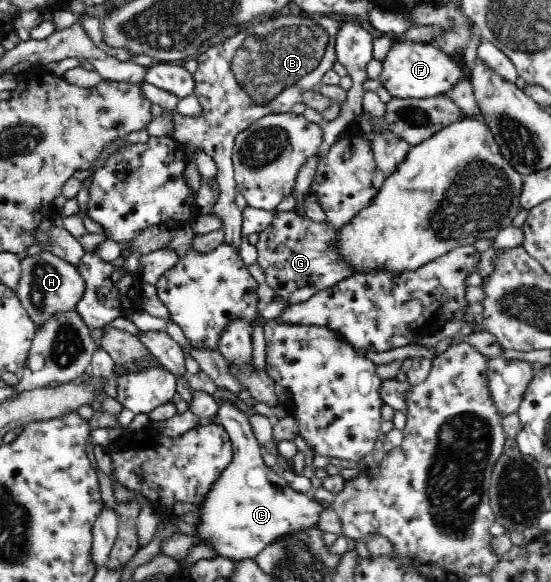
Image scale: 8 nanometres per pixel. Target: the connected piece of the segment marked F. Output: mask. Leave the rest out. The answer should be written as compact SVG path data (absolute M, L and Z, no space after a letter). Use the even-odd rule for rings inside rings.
M412 40L392 42L384 60L383 72L379 81L383 88L395 98L402 99L432 99L439 95L446 95L461 80L469 78L469 72L464 63L447 56L440 48L430 42L419 44Z

